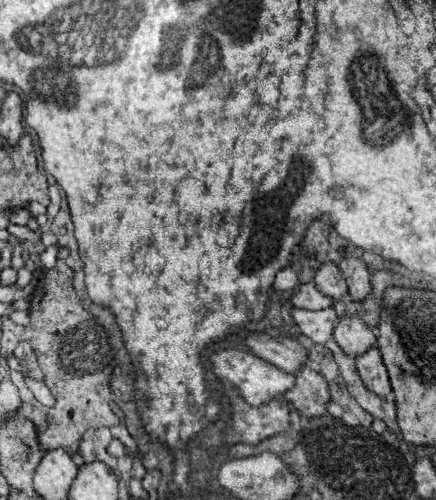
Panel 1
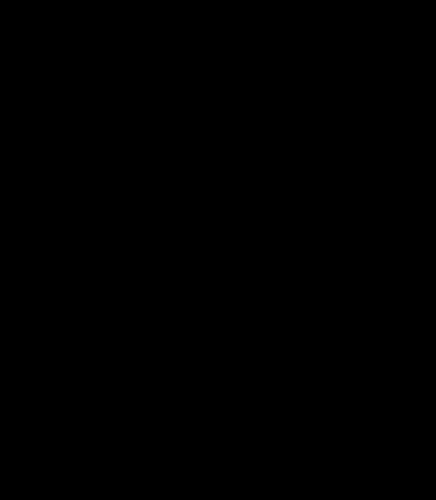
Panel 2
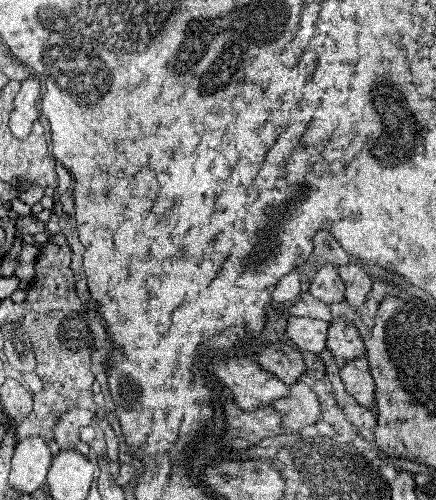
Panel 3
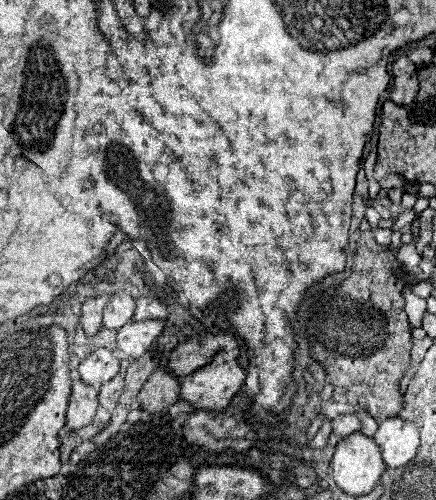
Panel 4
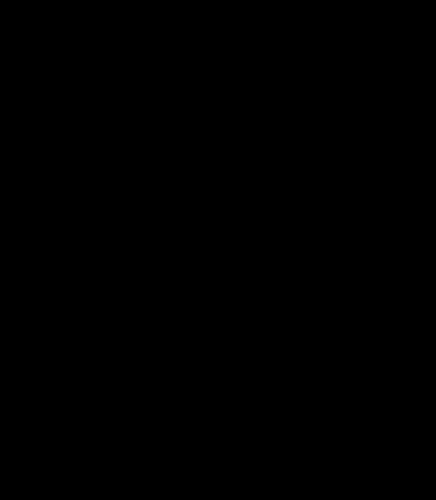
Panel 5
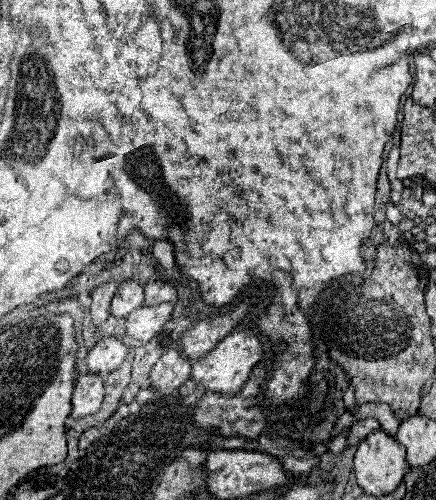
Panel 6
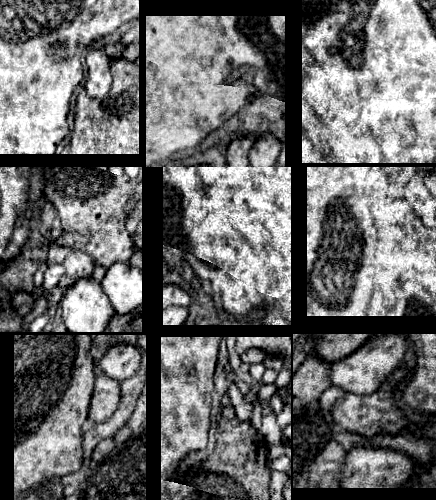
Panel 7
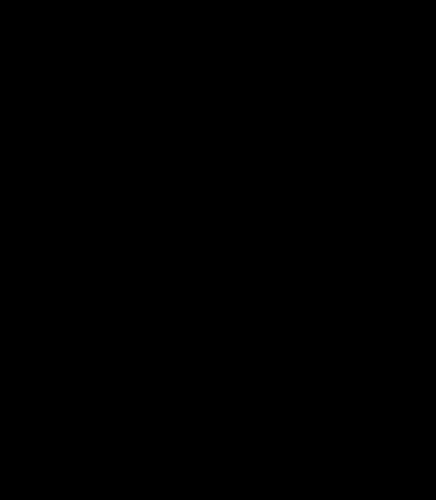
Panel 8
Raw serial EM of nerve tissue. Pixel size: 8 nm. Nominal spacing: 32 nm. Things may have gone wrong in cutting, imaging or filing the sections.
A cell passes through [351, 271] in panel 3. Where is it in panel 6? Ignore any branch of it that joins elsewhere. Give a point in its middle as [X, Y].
[102, 295]

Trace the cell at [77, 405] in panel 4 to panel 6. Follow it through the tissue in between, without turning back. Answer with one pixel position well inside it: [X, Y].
[89, 396]

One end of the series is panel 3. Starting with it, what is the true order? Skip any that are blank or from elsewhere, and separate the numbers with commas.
3, 1, 7, 4, 6

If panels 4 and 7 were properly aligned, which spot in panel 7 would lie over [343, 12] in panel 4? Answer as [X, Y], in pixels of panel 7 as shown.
[37, 3]

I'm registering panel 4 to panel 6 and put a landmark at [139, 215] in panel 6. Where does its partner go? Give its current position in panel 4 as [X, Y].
[117, 214]

